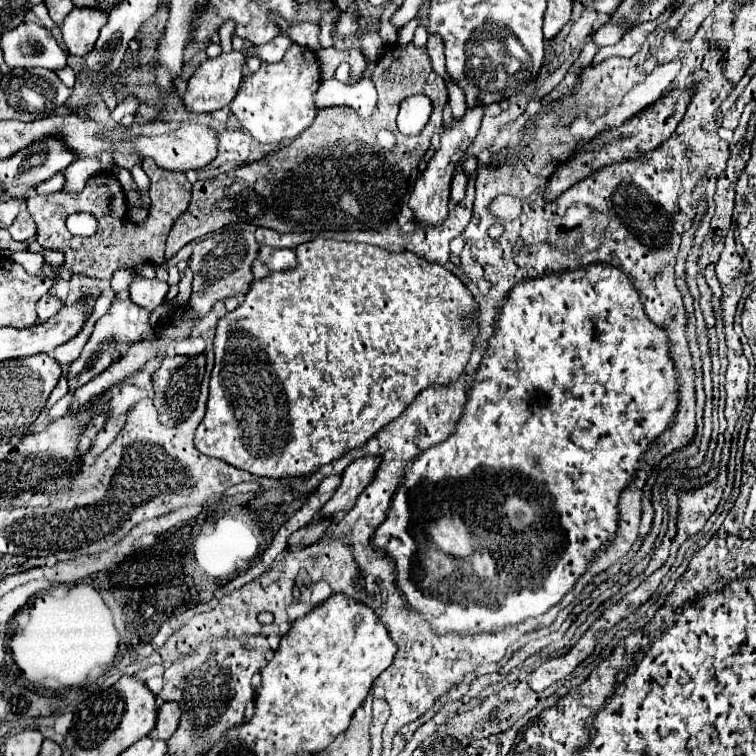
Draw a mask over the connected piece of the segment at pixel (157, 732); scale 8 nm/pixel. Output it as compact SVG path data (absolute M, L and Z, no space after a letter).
M170 701L170 703L162 703L158 707L158 719L156 719L156 727L148 733L150 739L170 739L170 735L174 733L174 729L178 727L180 721L180 707L178 703Z

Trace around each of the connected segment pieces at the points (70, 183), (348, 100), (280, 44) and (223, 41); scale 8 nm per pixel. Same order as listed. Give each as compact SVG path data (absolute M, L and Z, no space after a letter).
M78 157L74 163L70 163L66 171L62 171L66 177L62 191L70 191L70 193L82 191L86 181L100 173L100 167L102 165L98 157Z
M364 77L356 85L344 85L336 79L322 81L322 87L314 93L314 103L318 109L332 107L332 105L348 105L360 117L370 117L376 107L376 89L372 79Z
M278 35L270 43L264 43L262 47L254 47L254 53L266 63L276 63L284 57L284 53L290 45L292 45L292 41L286 35Z
M228 21L220 29L220 45L222 45L224 53L232 51L232 35L234 35L234 25L232 25L232 21Z

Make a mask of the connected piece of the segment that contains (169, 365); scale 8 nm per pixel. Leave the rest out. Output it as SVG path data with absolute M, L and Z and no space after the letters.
M166 355L160 363L160 367L152 375L152 385L154 385L154 405L158 409L160 421L168 427L178 425L182 419L188 419L196 407L196 397L200 395L200 383L204 377L204 363L206 357L196 355L196 357L186 357L186 355Z

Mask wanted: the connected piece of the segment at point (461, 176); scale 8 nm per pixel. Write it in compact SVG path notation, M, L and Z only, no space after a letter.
M458 167L456 175L452 179L452 191L450 191L450 199L454 203L458 203L466 195L466 181L468 181L468 173L462 167Z

